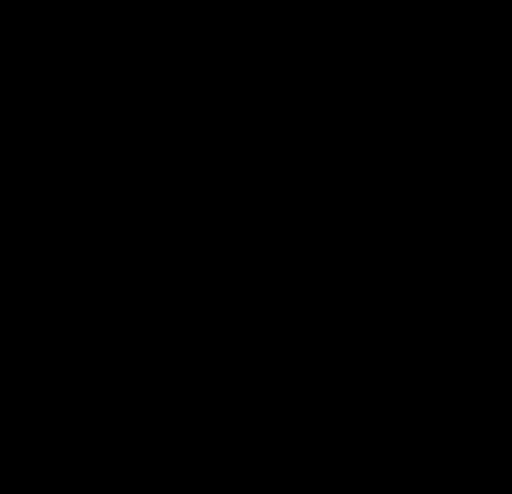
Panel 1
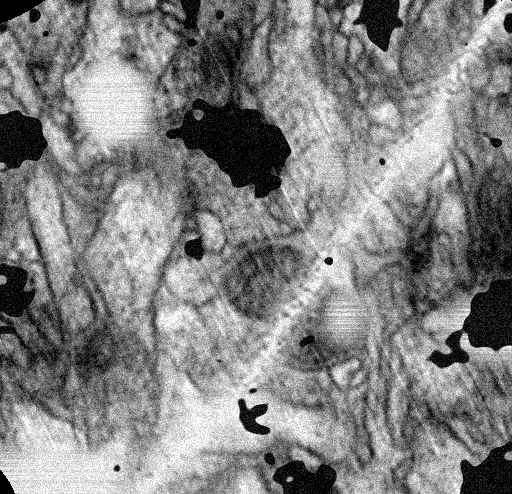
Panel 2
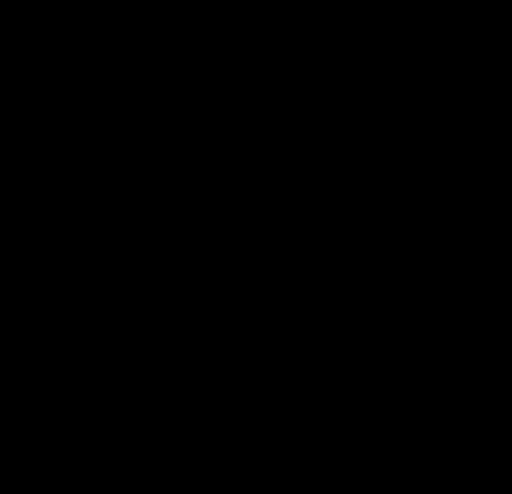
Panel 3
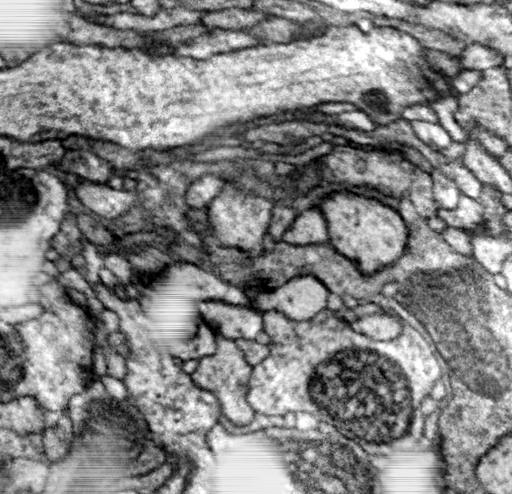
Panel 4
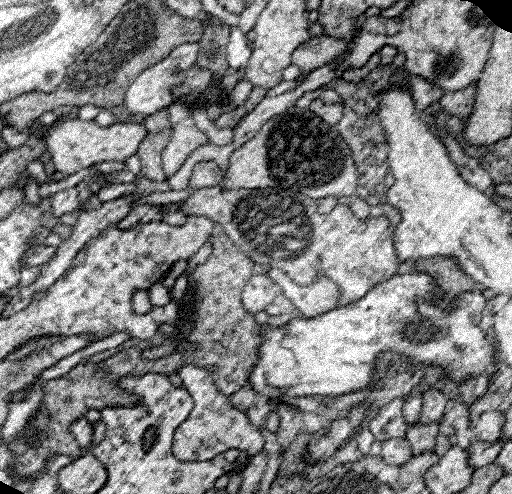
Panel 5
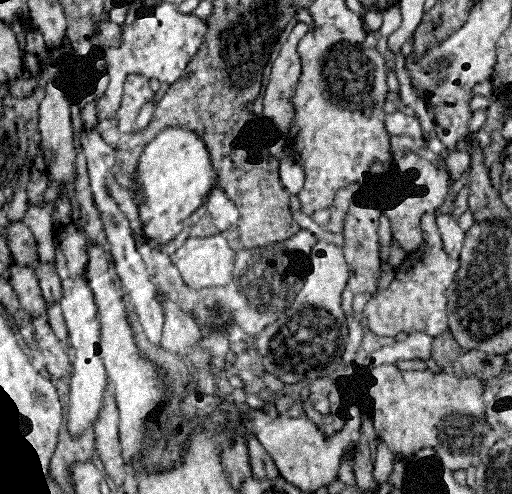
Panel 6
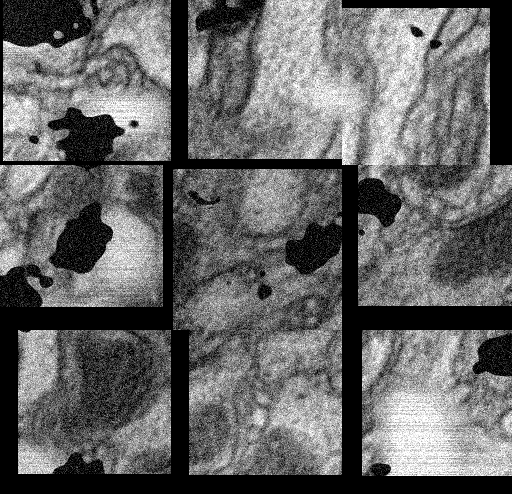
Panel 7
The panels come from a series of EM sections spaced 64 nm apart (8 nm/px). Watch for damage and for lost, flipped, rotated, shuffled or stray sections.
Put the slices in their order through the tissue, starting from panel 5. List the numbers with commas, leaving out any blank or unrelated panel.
5, 2, 6, 7, 4

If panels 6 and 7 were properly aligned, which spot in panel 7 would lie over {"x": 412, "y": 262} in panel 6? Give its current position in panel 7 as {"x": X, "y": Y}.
{"x": 153, "y": 456}

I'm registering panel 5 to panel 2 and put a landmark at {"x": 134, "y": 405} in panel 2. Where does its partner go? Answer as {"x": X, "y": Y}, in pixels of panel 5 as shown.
{"x": 445, "y": 272}

